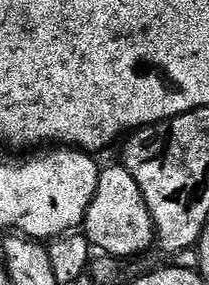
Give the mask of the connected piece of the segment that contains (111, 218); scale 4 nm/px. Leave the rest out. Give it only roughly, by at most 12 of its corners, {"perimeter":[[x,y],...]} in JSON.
{"perimeter":[[124,163],[101,168],[83,234],[98,253],[154,247],[151,210]]}

